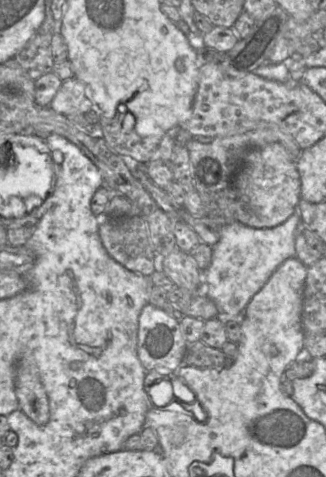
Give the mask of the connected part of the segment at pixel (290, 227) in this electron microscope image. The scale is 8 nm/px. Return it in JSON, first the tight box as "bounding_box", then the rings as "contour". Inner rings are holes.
{"bounding_box":[202,206,301,324],"contour":[[[297,206],[295,212],[282,224],[272,228],[252,228],[239,222],[223,225],[220,228],[220,238],[212,246],[212,260],[210,266],[202,271],[204,294],[217,307],[218,316],[224,324],[229,320],[241,321],[241,316],[252,297],[265,285],[273,272],[288,258],[296,257],[295,229],[301,220],[301,213]]]}

